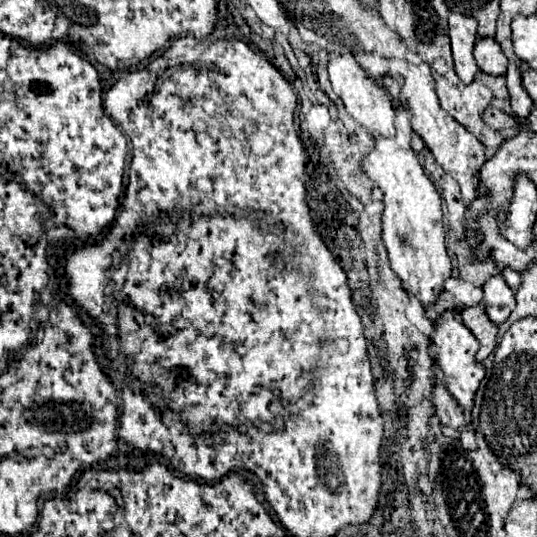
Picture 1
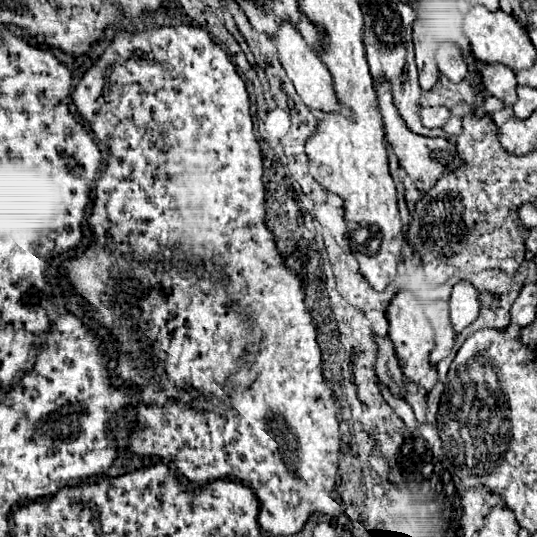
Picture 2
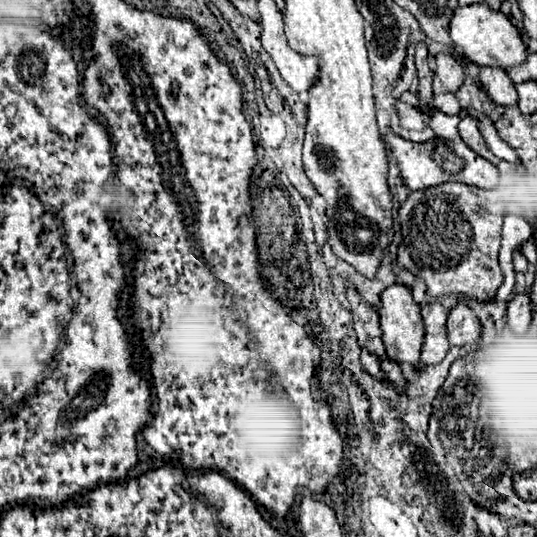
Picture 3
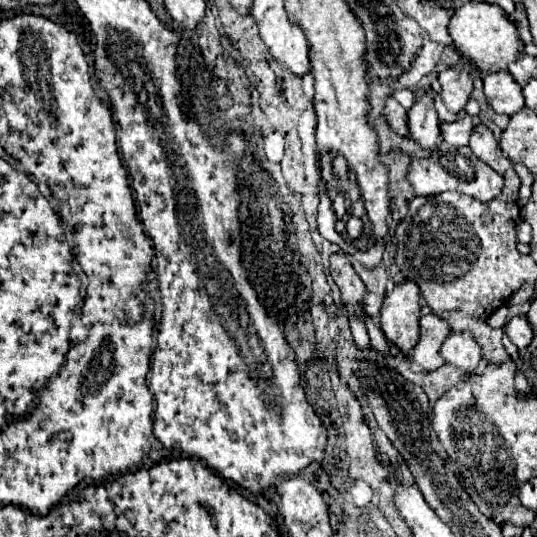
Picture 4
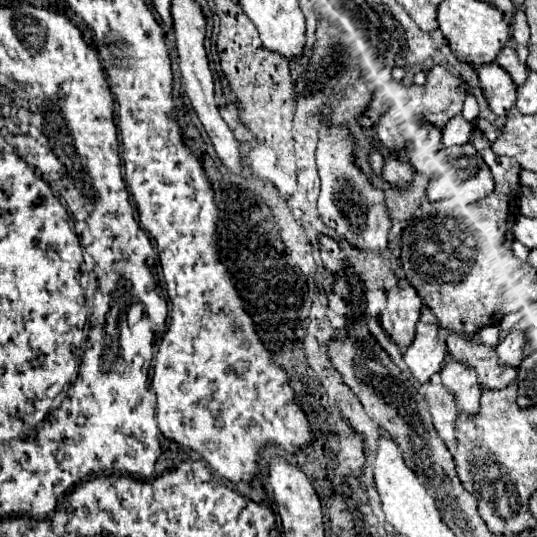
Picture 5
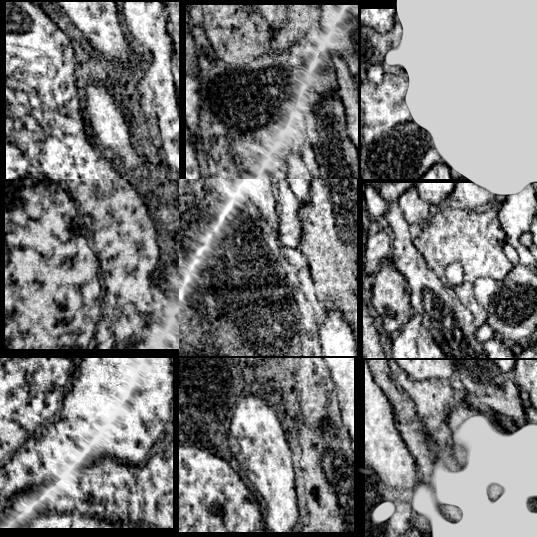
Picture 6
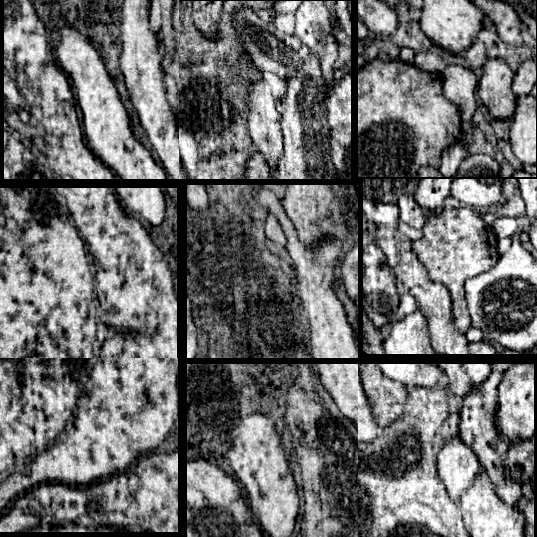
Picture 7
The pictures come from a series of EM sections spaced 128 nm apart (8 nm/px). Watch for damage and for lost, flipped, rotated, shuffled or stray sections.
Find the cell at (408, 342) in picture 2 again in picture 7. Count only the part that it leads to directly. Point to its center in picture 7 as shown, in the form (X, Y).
(380, 298)

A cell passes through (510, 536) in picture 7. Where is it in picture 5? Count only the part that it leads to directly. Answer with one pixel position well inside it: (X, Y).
(525, 451)

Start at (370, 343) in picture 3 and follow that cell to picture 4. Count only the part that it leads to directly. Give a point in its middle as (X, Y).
(354, 292)

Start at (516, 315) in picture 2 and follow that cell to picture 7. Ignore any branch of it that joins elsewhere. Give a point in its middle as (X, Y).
(479, 369)

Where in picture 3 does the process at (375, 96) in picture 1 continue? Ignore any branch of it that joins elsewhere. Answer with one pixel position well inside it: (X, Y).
(300, 74)

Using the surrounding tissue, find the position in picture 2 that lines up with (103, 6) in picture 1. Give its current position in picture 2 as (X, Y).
(65, 8)

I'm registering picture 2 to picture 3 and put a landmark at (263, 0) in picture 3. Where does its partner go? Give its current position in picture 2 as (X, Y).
(264, 0)

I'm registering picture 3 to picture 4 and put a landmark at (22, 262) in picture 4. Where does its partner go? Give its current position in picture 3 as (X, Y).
(29, 267)

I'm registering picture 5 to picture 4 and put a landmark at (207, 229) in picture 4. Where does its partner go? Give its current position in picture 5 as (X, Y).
(210, 234)

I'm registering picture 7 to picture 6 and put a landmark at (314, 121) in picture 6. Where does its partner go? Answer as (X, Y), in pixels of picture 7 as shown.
(298, 122)

